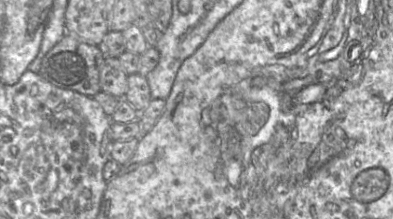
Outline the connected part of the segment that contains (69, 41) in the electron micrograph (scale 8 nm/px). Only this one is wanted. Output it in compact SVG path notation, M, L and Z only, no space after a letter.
M66 34L46 53L38 74L57 87L92 97L101 91L99 77L106 56L100 46Z

